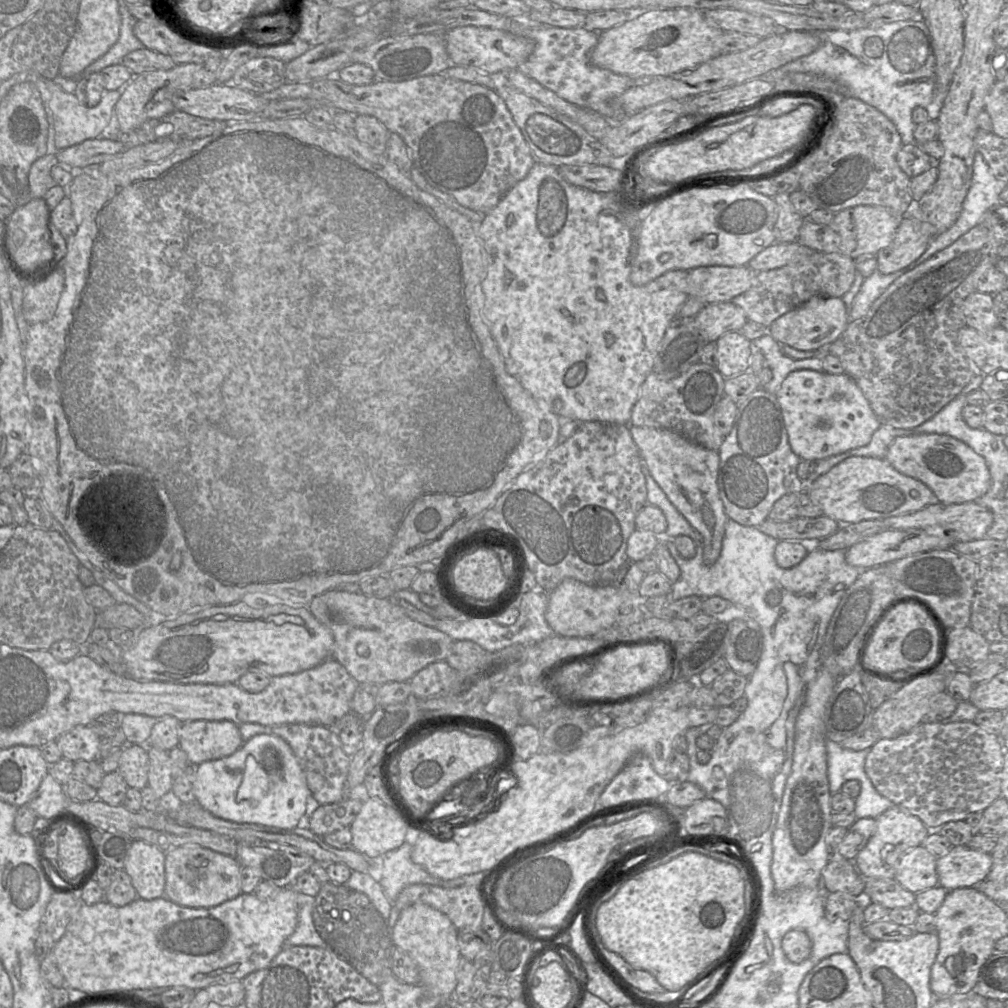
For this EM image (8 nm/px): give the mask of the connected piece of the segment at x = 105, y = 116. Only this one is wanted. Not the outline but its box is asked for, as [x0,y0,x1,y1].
[42,78,121,150]

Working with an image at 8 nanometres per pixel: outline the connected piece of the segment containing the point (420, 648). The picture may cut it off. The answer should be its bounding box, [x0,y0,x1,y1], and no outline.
[308,591,454,684]

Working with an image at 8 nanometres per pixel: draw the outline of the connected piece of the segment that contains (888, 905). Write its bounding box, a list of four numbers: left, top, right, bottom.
[864,878,915,909]

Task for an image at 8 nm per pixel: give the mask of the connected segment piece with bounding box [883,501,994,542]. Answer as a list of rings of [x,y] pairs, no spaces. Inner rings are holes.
[[[976,501],[961,504],[931,504],[916,512],[883,520],[886,529],[942,527],[956,533],[958,542],[982,539],[994,521],[993,513]]]

